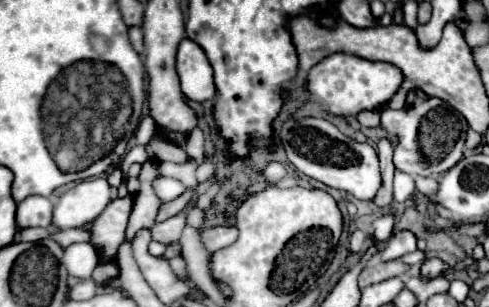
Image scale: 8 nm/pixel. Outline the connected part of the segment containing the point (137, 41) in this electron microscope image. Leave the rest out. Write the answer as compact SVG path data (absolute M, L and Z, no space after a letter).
M131 27L129 29L129 39L131 39L133 49L141 55L143 53L143 31L141 31L141 27Z

